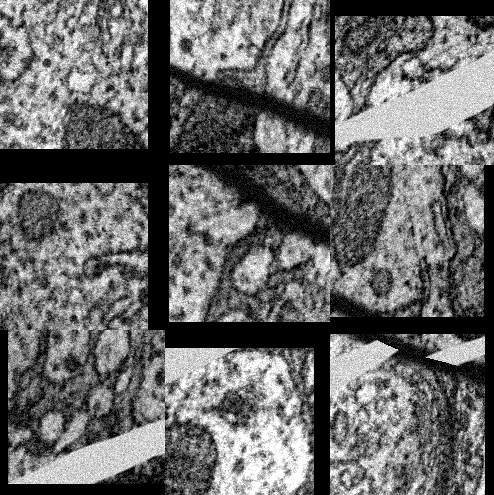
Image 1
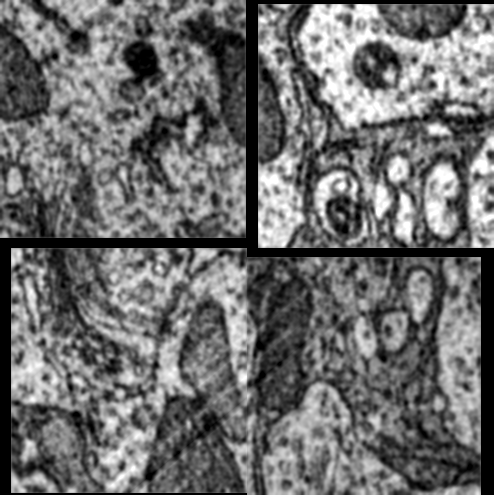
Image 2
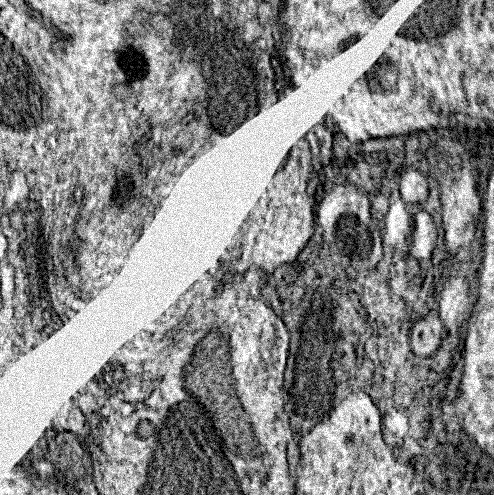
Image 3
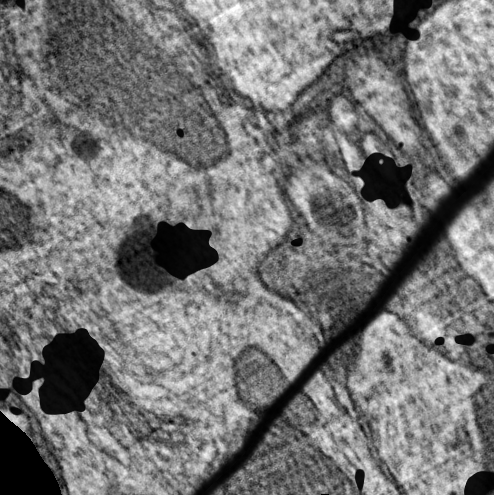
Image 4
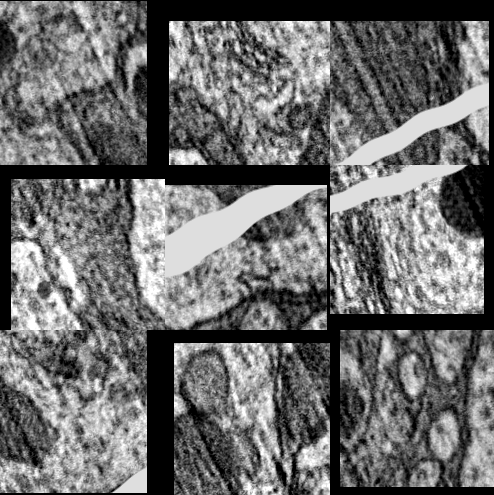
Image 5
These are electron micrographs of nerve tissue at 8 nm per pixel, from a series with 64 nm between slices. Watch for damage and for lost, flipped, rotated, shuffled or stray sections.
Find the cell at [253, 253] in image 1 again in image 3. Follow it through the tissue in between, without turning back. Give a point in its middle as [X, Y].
[454, 299]

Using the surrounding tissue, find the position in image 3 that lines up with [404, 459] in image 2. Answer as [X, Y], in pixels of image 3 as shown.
[425, 457]

